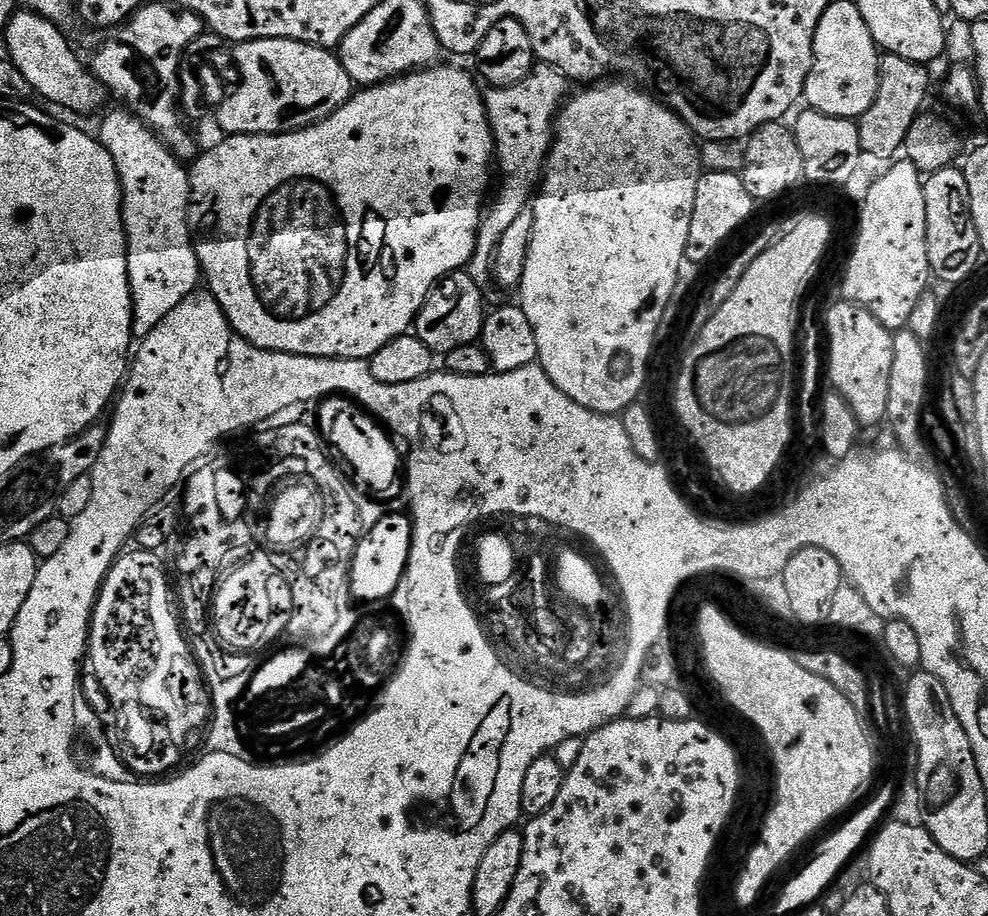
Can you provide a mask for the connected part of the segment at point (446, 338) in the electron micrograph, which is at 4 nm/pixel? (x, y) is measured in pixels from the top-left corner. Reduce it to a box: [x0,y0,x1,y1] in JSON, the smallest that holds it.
[414,271,486,354]

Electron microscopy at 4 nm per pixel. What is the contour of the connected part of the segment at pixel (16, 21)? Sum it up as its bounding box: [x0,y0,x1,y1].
[2,10,106,112]

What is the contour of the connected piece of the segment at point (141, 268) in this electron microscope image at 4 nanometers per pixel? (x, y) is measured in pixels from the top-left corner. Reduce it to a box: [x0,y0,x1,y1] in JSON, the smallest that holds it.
[98,108,202,340]

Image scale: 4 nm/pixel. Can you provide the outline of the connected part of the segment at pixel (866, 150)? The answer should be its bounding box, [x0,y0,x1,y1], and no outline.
[858,55,928,161]

